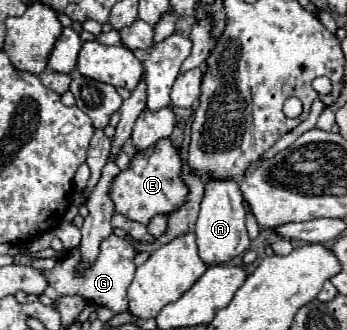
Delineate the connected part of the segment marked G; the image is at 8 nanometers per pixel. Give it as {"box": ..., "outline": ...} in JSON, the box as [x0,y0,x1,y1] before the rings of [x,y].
{"box":[43,234,137,312],"outline":[[[109,234],[101,242],[99,256],[89,268],[77,270],[77,264],[81,262],[81,252],[79,252],[79,246],[75,246],[73,250],[65,254],[65,258],[59,258],[51,270],[43,270],[43,274],[45,278],[49,278],[49,286],[53,286],[59,296],[81,296],[85,302],[107,306],[113,312],[123,312],[129,308],[127,286],[131,284],[133,274],[135,274],[135,256],[137,256],[137,250],[127,238]]]}

